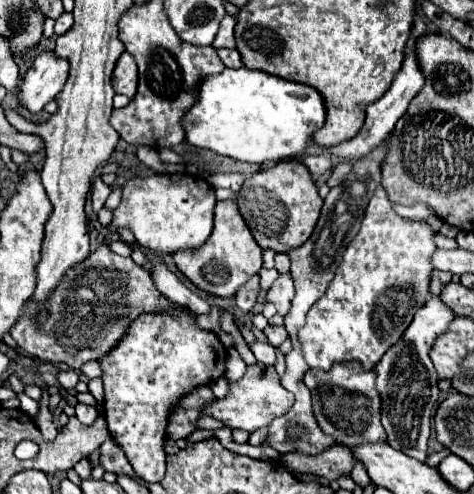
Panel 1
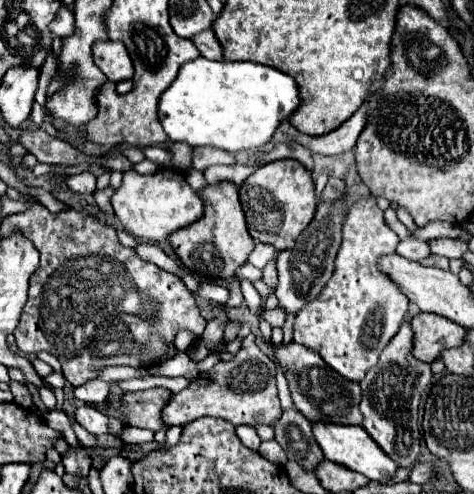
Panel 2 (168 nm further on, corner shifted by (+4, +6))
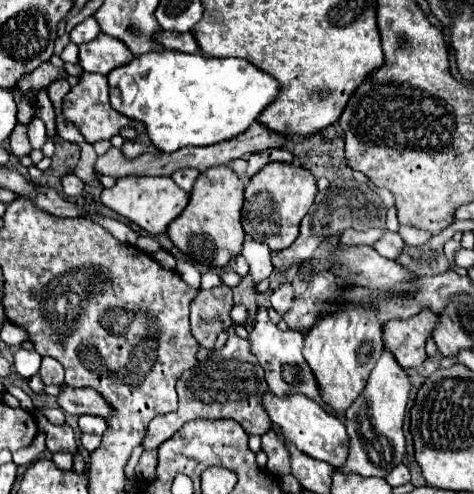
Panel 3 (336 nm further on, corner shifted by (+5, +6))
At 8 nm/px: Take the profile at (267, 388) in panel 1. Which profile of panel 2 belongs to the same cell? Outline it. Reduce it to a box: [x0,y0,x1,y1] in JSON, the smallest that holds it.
[162,335,282,427]

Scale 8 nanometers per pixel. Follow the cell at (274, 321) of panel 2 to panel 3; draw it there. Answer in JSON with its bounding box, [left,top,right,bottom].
[271,283,295,317]

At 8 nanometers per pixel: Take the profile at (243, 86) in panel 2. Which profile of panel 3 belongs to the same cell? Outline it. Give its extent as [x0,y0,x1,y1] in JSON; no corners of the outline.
[107,51,281,153]

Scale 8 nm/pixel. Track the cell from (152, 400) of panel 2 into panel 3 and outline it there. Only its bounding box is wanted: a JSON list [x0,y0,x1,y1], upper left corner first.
[59,387,115,419]

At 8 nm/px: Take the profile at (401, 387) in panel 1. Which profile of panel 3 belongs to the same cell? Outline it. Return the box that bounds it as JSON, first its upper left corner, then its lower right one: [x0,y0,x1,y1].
[339,349,411,477]

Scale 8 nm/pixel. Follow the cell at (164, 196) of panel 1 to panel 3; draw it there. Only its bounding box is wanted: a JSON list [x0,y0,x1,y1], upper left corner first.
[101,177,189,235]

